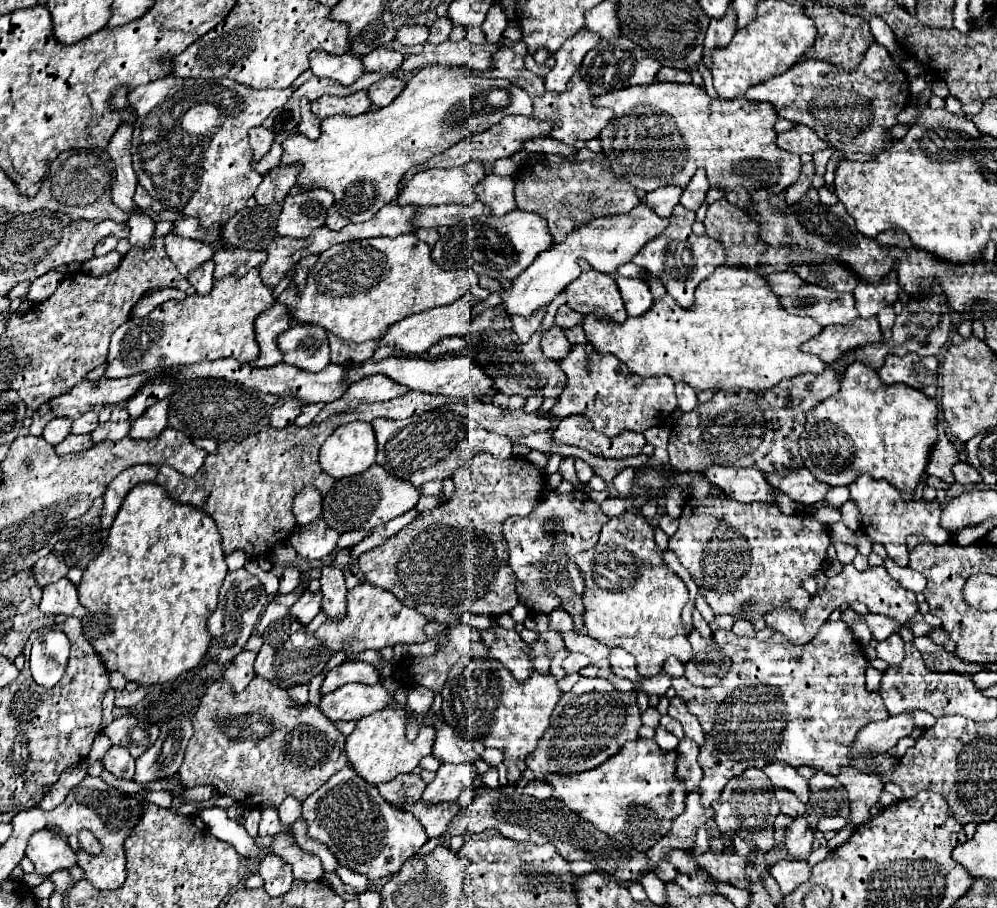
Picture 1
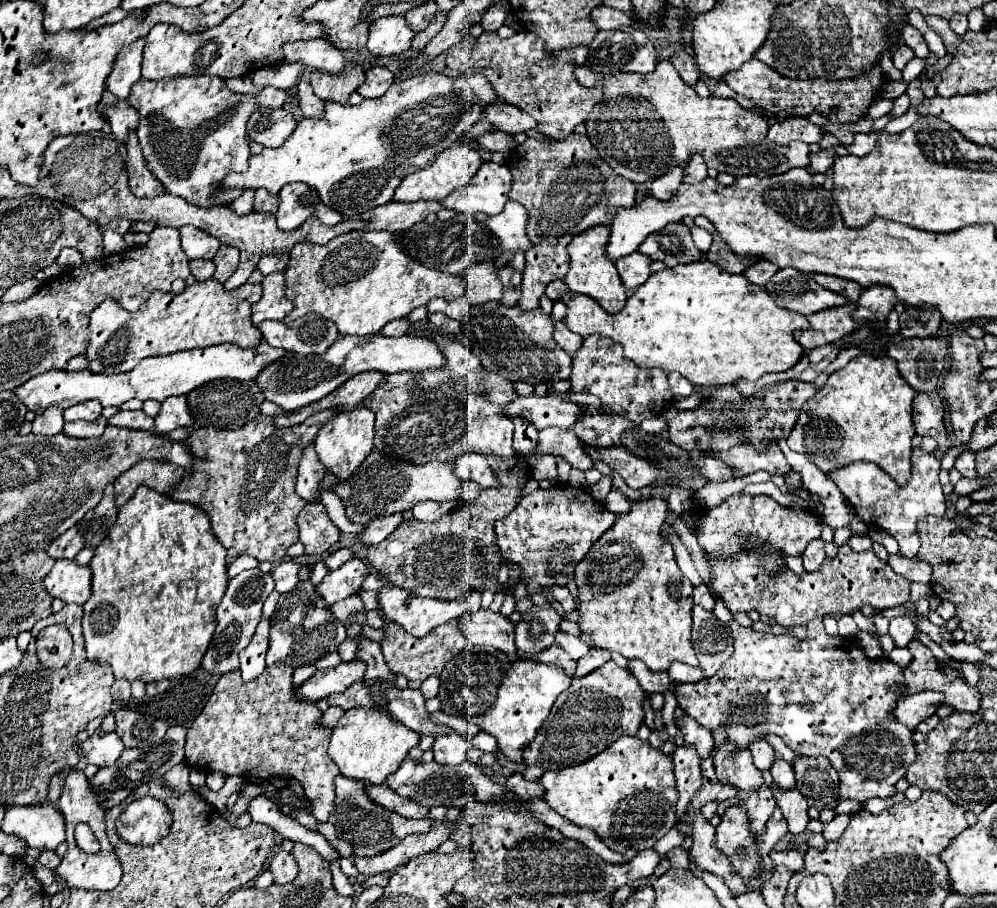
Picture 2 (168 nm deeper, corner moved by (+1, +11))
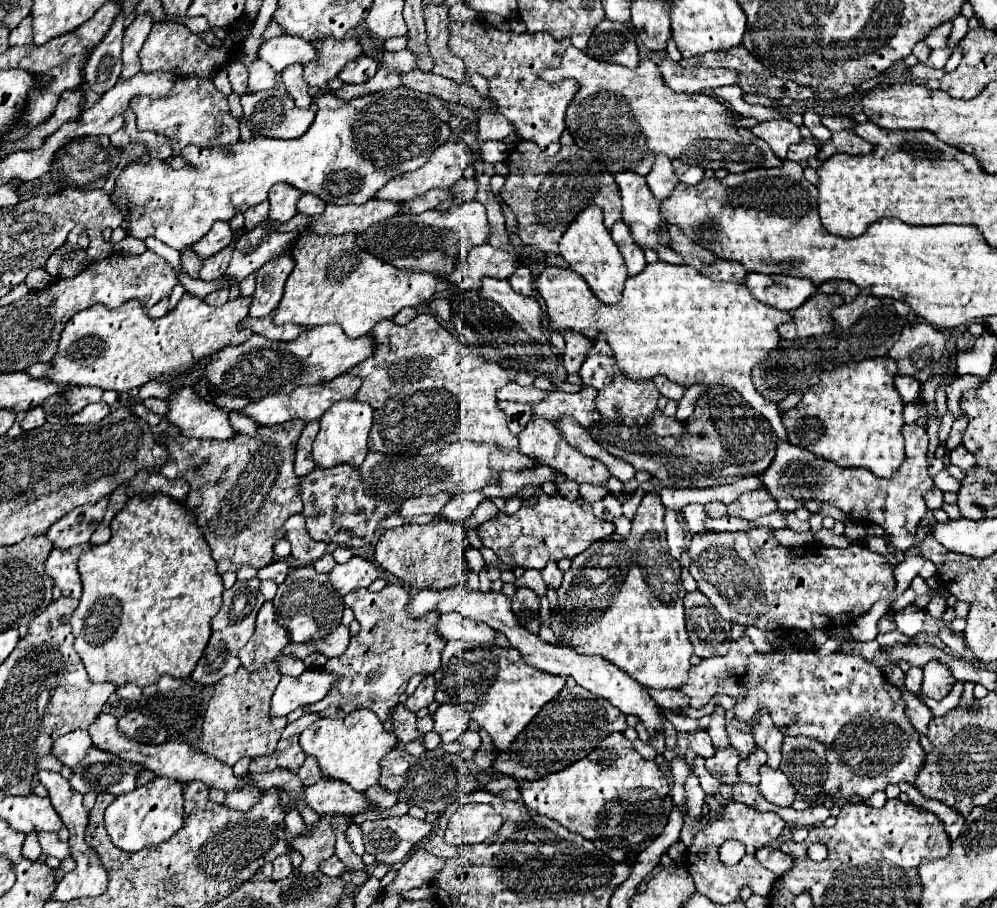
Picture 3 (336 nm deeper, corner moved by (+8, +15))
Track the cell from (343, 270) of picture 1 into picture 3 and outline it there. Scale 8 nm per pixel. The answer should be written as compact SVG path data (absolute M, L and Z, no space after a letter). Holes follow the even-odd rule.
M304 233L290 249L294 259L294 271L286 279L284 297L278 309L272 311L276 325L328 325L338 323L348 337L368 335L370 329L382 321L392 319L404 307L416 307L438 291L446 291L450 283L432 273L414 273L410 269L398 269L364 249L358 249L356 235L318 235Z

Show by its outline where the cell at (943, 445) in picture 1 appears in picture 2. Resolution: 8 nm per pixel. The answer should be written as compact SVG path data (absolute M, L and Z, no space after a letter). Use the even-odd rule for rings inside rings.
M937 391L929 393L917 393L913 399L913 421L917 435L921 437L933 437L937 441L937 447L941 451L951 449L951 439L947 435L945 423L943 423L943 401L937 395Z

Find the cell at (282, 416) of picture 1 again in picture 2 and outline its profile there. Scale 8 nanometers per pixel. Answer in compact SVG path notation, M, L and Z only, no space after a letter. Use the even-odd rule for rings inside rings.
M339 335L325 353L321 355L299 355L289 353L267 365L257 375L257 387L265 395L267 401L279 405L283 411L297 411L303 405L315 403L321 397L335 391L347 379L365 371L381 371L381 373L399 373L399 371L425 371L425 369L441 369L445 365L443 353L437 351L429 339L419 339L411 335L401 337L385 337L385 335L367 335L367 337L351 337Z

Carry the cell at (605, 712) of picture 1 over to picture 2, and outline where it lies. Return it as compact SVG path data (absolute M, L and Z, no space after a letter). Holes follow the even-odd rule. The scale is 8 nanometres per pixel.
M613 661L583 679L573 679L571 687L557 697L549 717L537 731L537 737L525 747L523 775L535 781L551 767L565 769L595 757L621 735L637 735L643 721L643 699L645 691L631 671L617 667Z

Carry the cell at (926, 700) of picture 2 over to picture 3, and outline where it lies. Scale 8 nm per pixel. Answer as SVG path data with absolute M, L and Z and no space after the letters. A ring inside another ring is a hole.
M930 661L924 667L924 679L922 679L922 689L920 689L918 697L922 701L928 701L928 699L942 701L950 693L954 681L956 679L952 677L952 673L946 665L942 665L940 661Z

